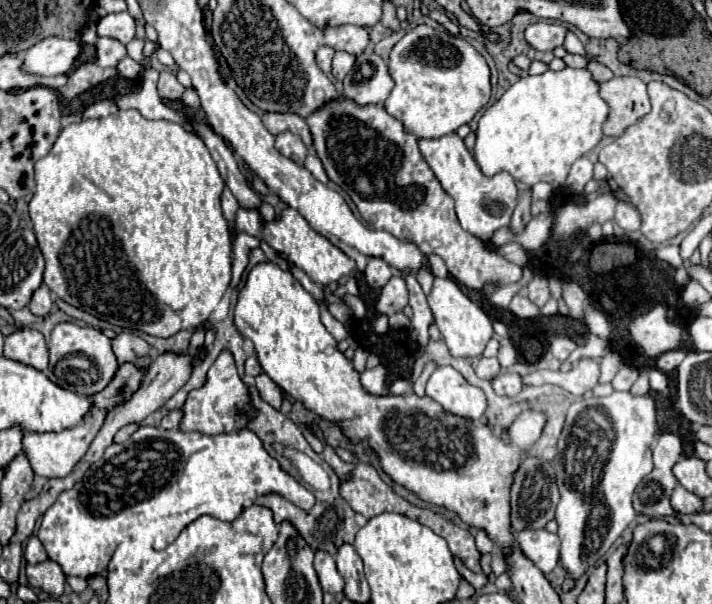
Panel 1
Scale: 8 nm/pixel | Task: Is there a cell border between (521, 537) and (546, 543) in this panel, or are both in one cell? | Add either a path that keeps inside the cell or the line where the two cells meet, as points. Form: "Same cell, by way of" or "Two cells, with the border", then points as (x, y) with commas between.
Same cell, by way of (539, 546)

